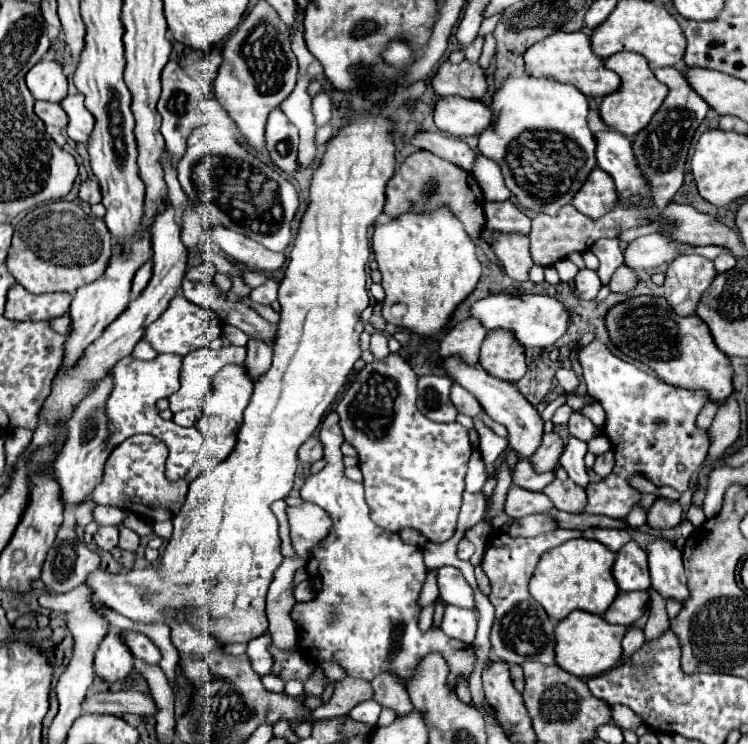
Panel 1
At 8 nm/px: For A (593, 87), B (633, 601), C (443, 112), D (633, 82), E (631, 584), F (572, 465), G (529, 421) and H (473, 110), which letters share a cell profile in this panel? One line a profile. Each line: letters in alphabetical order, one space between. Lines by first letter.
A
B
C H
D
E
F
G

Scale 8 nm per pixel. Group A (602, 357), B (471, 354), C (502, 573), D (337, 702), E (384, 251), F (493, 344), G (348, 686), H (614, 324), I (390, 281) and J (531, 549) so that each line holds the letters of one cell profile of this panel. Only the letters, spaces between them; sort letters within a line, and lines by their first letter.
A
B
C J
D G
E I
F
H

